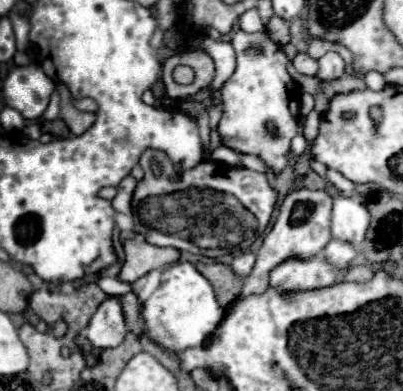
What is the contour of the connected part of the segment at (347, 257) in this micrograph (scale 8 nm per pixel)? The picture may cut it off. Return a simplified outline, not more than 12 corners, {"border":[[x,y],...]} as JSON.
{"border":[[331,240],[321,256],[335,270],[345,270],[357,256],[351,244]]}

